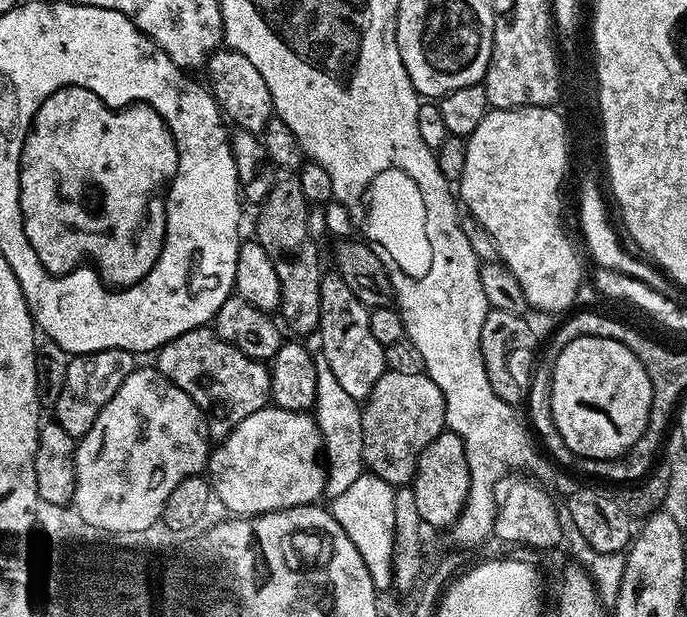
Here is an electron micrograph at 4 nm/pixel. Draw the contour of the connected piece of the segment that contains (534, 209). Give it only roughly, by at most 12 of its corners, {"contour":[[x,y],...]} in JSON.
{"contour":[[498,108],[458,196],[529,309],[567,313],[584,268],[556,221],[564,126]]}

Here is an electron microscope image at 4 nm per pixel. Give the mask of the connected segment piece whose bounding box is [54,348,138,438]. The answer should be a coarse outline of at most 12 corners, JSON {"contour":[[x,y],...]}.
{"contour":[[111,348],[72,356],[55,423],[85,436],[138,367]]}

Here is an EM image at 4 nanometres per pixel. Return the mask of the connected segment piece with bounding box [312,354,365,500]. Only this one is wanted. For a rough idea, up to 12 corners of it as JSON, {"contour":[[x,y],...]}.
{"contour":[[322,354],[312,410],[328,476],[327,499],[365,471],[359,401]]}

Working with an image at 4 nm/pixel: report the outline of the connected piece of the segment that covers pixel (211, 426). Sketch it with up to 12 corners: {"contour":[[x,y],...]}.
{"contour":[[211,327],[155,353],[219,442],[269,407],[269,365]]}

